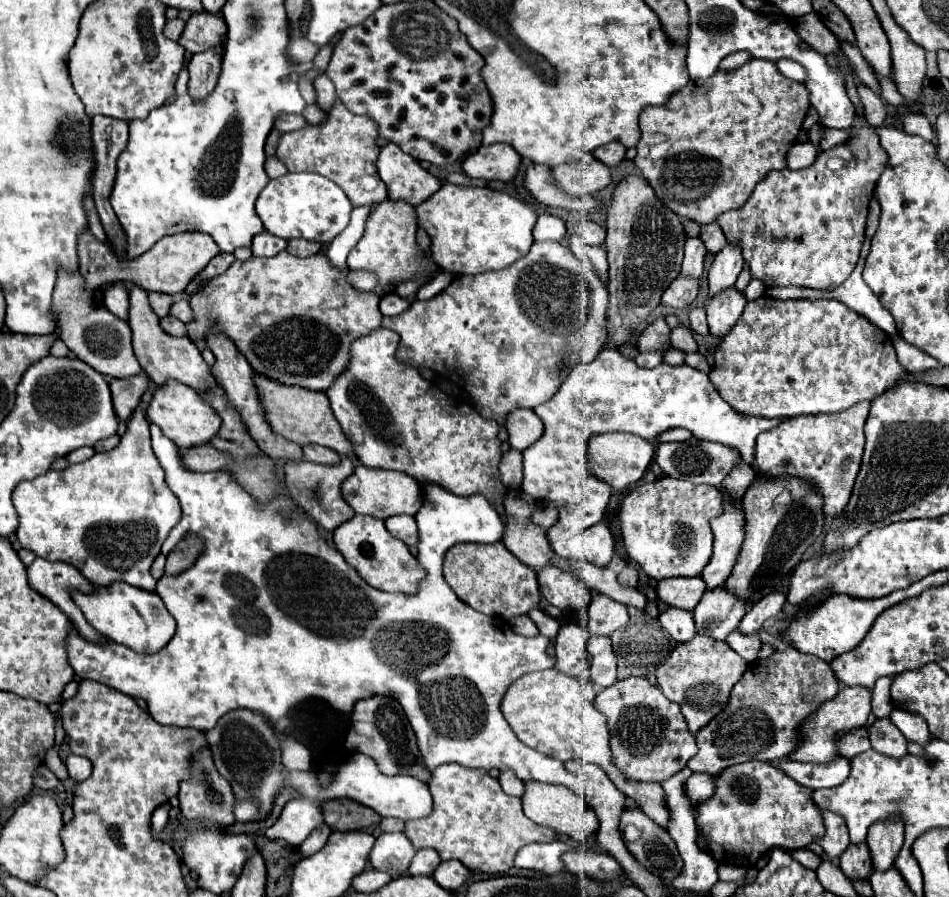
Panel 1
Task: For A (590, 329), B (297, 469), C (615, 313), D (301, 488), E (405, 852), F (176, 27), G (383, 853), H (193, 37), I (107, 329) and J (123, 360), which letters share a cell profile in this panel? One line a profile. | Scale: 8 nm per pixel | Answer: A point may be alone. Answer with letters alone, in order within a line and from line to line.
A
B D
C
E G
F
H
I J

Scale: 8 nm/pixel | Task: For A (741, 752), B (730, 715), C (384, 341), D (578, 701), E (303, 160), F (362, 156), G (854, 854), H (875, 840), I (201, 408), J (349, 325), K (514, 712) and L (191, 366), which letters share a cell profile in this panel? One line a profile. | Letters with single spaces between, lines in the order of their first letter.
A B
C
D K
E F
G
H
I
J
L

